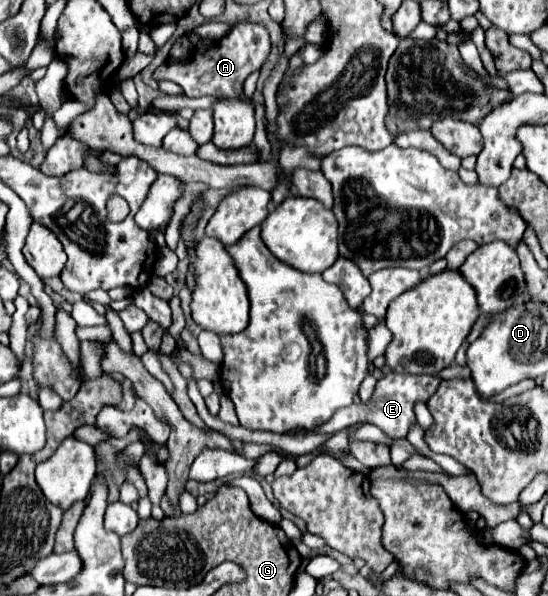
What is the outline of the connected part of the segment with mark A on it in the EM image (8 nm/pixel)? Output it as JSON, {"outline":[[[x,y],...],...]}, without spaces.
{"outline":[[[243,22],[237,24],[225,38],[217,40],[215,44],[209,44],[207,50],[191,50],[185,58],[173,60],[167,58],[155,72],[153,78],[159,80],[171,80],[179,84],[189,98],[199,98],[199,96],[219,96],[219,98],[239,98],[243,94],[243,82],[245,78],[259,70],[263,62],[269,56],[269,34],[265,26],[261,24],[251,24]]]}

